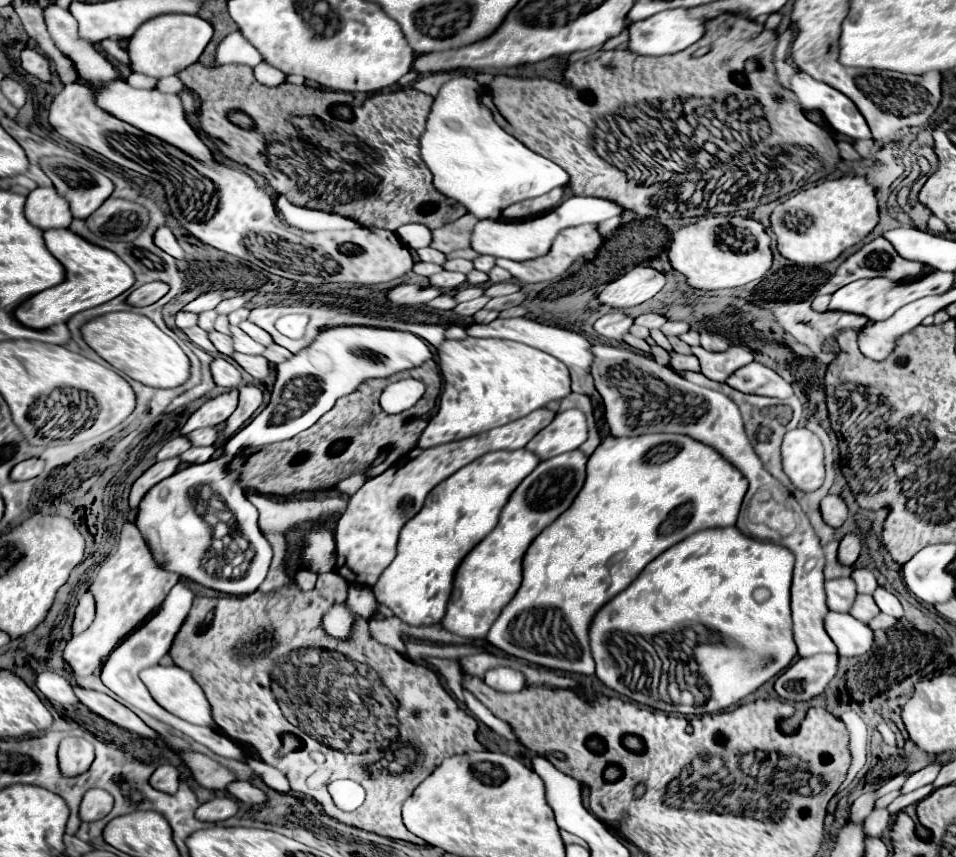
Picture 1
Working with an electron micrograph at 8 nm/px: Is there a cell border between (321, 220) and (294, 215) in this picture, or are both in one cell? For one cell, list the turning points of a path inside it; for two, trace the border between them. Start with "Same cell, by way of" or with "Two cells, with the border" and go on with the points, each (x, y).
Same cell, by way of (308, 220)

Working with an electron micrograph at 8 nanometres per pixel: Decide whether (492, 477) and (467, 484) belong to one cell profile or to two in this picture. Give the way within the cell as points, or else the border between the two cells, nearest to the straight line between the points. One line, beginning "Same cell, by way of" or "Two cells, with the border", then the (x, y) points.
Same cell, by way of (480, 480)

